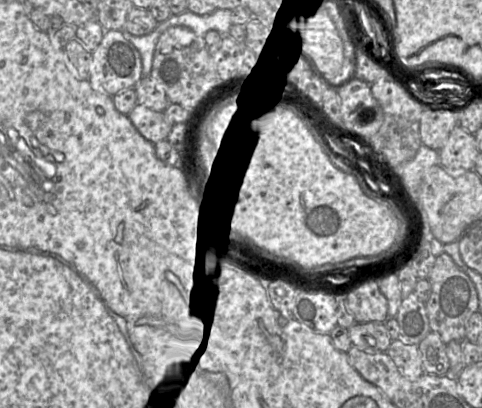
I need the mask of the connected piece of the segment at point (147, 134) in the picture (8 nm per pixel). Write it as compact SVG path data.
M137 105L127 116L137 131L152 143L165 140L174 125L166 121L163 112L142 105Z

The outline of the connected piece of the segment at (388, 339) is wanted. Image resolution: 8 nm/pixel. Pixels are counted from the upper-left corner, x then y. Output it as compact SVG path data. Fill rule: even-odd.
M383 322L356 323L349 328L352 347L367 352L386 353L393 339Z

